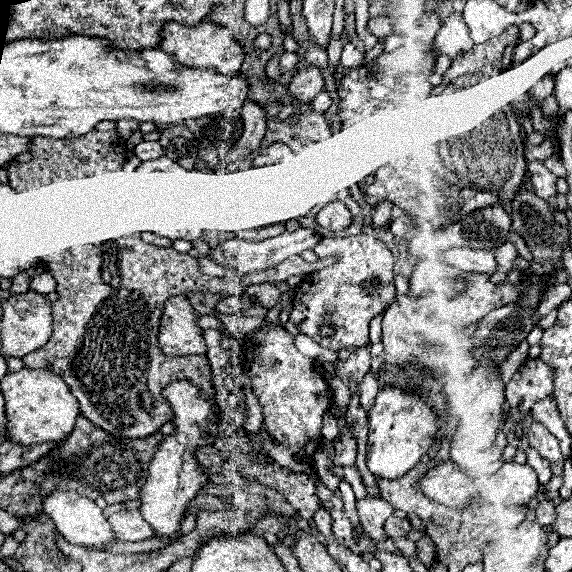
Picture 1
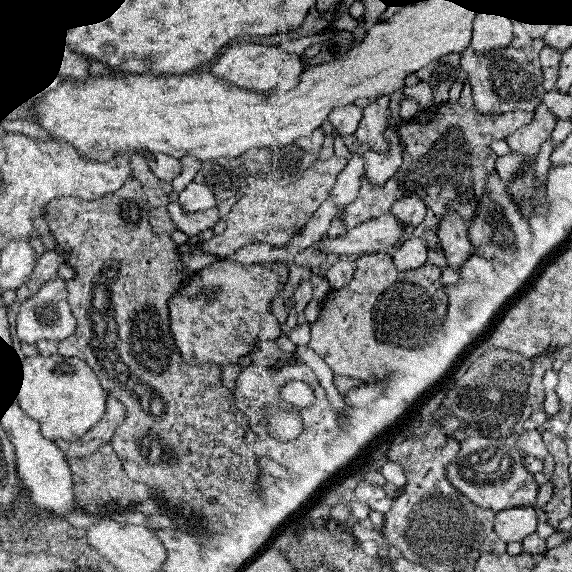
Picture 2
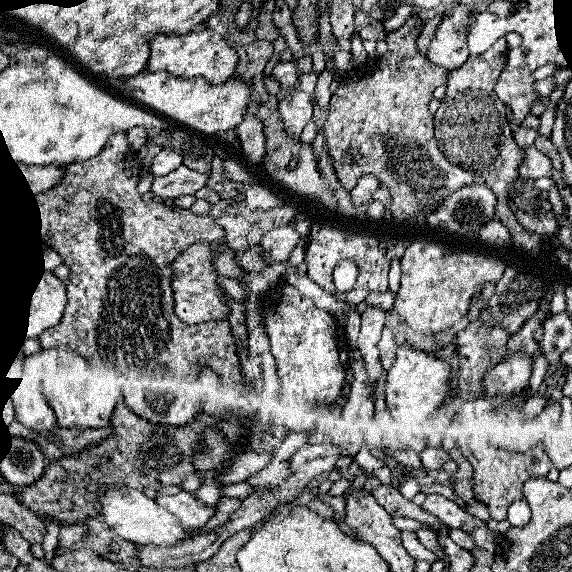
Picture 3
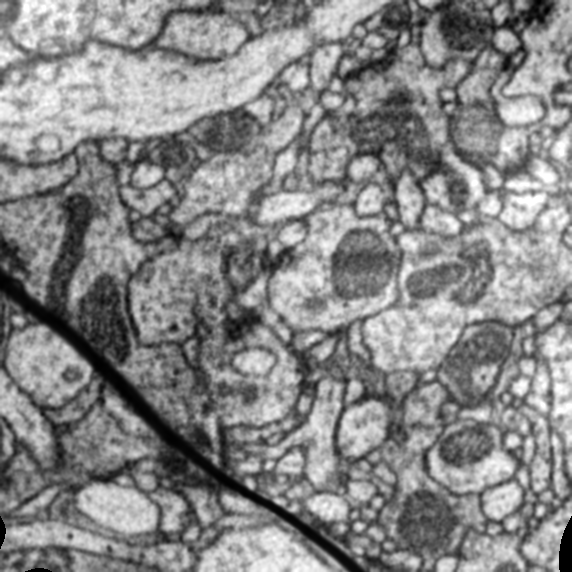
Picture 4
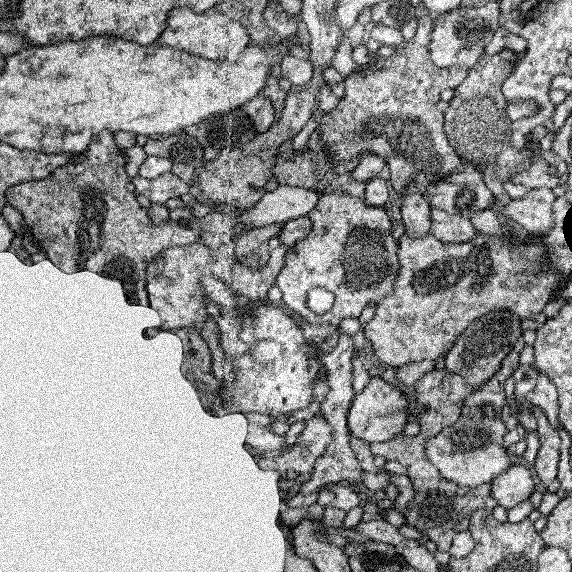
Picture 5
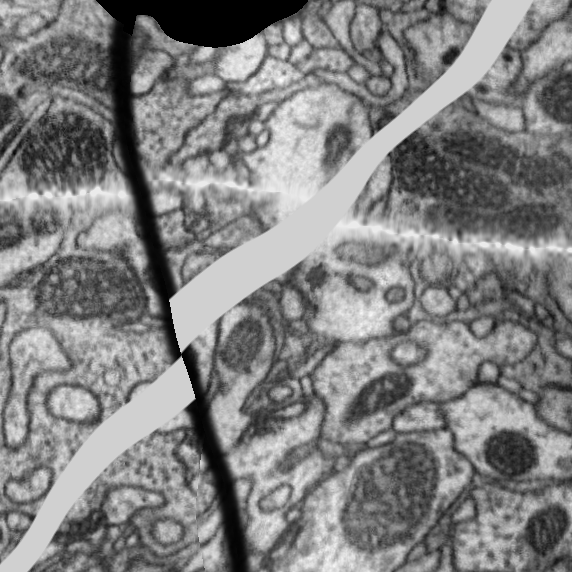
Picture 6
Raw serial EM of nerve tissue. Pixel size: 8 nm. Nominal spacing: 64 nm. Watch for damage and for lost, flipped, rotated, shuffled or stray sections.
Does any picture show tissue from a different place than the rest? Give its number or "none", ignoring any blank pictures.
6

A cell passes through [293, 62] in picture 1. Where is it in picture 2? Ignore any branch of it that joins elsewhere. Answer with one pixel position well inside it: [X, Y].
[346, 121]

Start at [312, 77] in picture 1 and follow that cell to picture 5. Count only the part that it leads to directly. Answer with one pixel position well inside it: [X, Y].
[238, 178]

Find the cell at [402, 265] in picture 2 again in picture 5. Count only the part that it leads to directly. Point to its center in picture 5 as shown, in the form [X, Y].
[376, 192]

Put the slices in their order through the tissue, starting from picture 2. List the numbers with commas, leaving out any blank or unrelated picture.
2, 4, 5, 3, 1

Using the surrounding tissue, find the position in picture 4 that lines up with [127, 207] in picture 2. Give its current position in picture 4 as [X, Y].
[76, 199]

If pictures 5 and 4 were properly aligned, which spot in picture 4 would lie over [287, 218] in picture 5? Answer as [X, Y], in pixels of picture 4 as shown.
[282, 223]

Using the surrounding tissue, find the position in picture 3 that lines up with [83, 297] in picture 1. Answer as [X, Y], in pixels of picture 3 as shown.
[93, 269]

